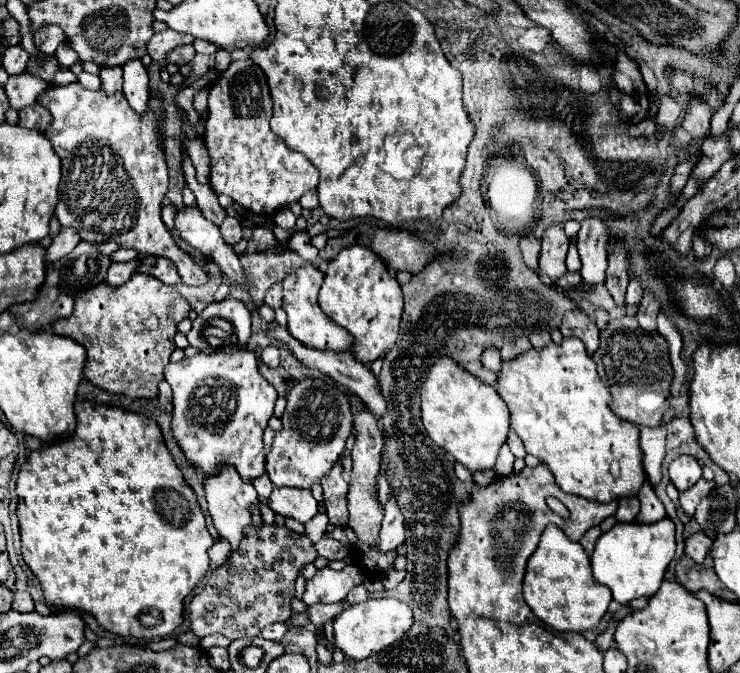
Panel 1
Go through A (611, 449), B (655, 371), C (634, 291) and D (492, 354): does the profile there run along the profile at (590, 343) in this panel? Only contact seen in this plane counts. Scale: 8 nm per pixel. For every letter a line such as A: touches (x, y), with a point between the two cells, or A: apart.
A: touches (582, 343)
B: touches (598, 342)
C: apart
D: apart

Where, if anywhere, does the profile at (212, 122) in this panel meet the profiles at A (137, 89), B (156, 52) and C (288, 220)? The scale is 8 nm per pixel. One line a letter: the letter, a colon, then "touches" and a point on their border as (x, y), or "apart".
A: apart
B: apart
C: touches (278, 211)

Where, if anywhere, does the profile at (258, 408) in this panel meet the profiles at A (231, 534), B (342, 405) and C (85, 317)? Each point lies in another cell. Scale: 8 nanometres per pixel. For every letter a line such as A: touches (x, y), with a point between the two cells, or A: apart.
A: touches (233, 470)
B: touches (265, 463)
C: touches (163, 370)

